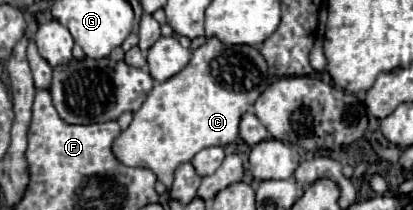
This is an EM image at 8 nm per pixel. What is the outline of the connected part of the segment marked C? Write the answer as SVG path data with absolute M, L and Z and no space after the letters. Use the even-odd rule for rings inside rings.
M210 37L192 53L190 63L178 75L152 87L142 107L134 113L130 127L114 141L112 151L128 167L152 169L170 189L180 163L188 163L206 147L224 147L236 141L240 117L254 105L268 83L268 65L256 47L224 45Z

